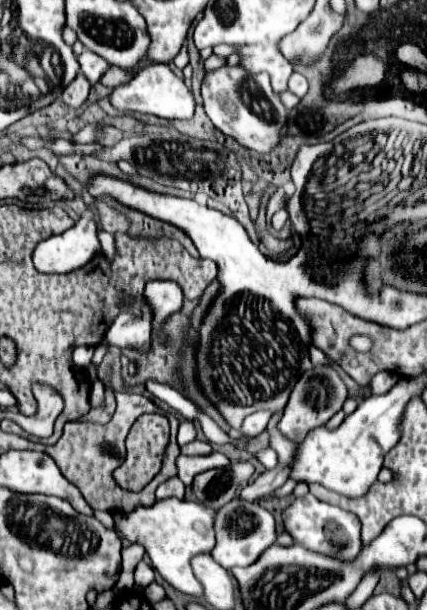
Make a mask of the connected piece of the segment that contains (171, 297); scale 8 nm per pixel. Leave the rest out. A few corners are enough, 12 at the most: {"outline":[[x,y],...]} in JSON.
{"outline":[[152,280],[144,298],[158,338],[164,320],[180,312],[182,288],[172,280]]}

